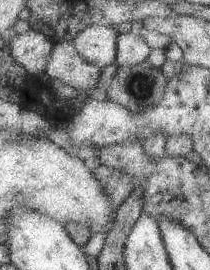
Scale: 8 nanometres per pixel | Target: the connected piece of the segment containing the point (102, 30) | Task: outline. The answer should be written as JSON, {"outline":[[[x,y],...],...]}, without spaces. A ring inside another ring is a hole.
{"outline":[[[94,25],[83,30],[72,42],[82,58],[98,68],[117,63],[116,27]]]}

